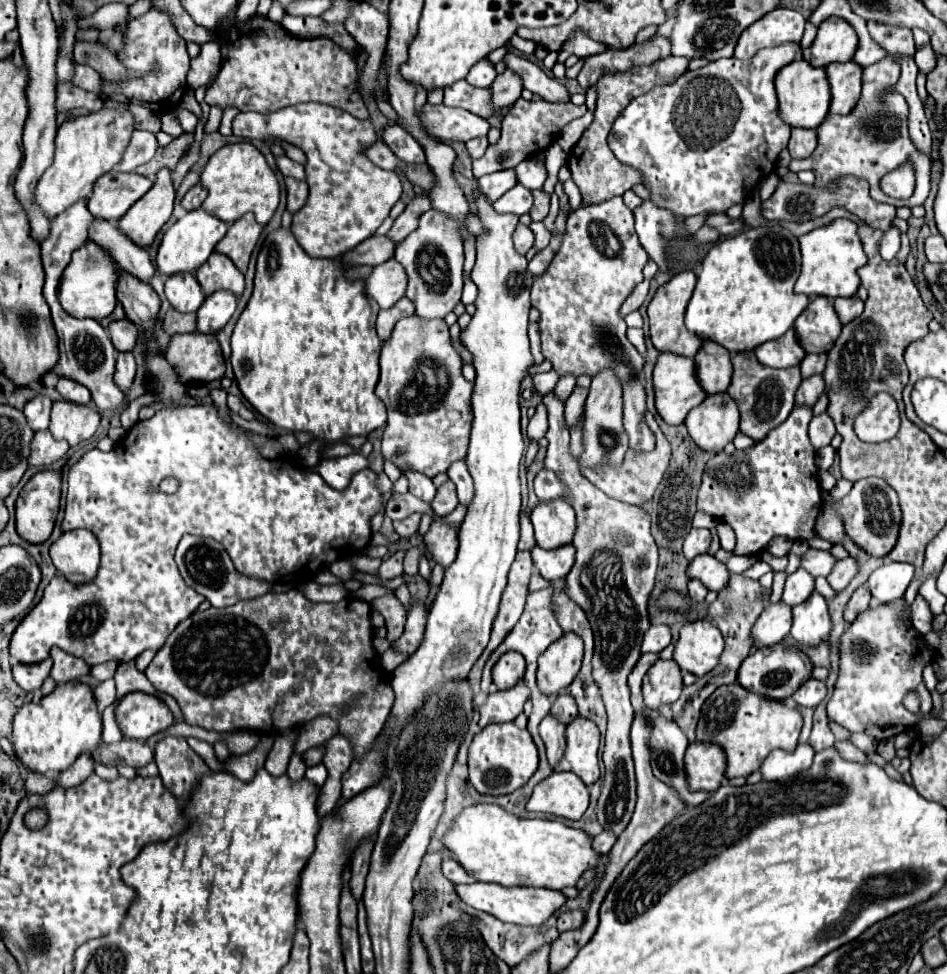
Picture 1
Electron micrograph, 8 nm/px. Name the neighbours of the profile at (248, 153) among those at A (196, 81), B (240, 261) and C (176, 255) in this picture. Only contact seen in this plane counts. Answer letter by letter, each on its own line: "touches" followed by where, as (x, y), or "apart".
A: apart
B: touches (247, 213)
C: touches (215, 215)

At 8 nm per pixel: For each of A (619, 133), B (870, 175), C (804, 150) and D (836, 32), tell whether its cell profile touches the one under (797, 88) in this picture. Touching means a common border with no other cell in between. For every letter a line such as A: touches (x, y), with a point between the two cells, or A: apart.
A: touches (776, 92)
B: touches (823, 121)
C: touches (804, 127)
D: touches (812, 64)

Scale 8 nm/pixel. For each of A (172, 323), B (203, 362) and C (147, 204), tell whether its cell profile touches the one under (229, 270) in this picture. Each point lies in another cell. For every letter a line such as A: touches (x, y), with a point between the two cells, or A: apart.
A: apart
B: apart
C: apart

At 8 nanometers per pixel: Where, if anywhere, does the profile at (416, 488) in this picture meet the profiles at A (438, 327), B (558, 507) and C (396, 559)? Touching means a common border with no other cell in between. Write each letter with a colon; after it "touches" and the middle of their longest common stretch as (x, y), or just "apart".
A: touches (419, 472)
B: apart
C: apart

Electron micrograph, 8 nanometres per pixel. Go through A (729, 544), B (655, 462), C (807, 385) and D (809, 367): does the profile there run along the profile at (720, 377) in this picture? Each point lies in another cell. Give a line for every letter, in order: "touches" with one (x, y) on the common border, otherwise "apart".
A: apart
B: apart
C: apart
D: apart

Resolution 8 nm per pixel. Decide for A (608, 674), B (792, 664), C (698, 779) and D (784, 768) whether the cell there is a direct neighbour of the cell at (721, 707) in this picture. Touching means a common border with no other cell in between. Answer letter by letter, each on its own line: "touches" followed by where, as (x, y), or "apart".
A: apart
B: touches (760, 694)
C: touches (722, 749)
D: touches (779, 750)

